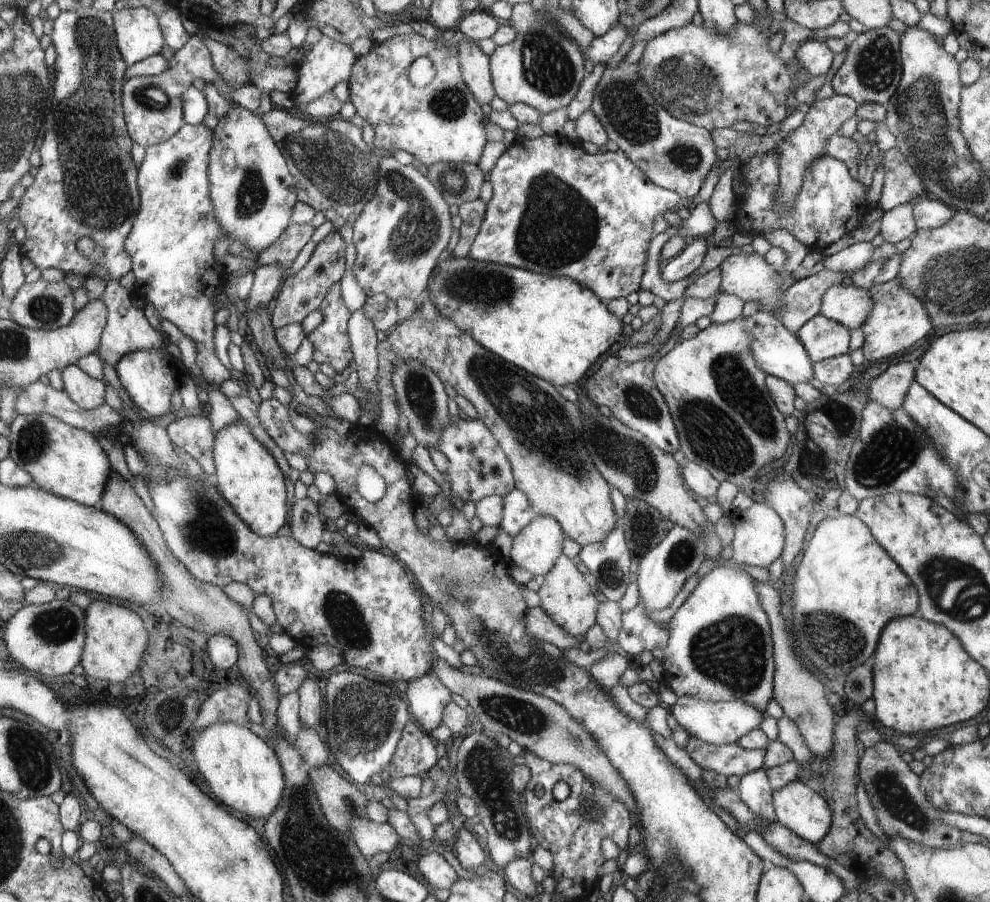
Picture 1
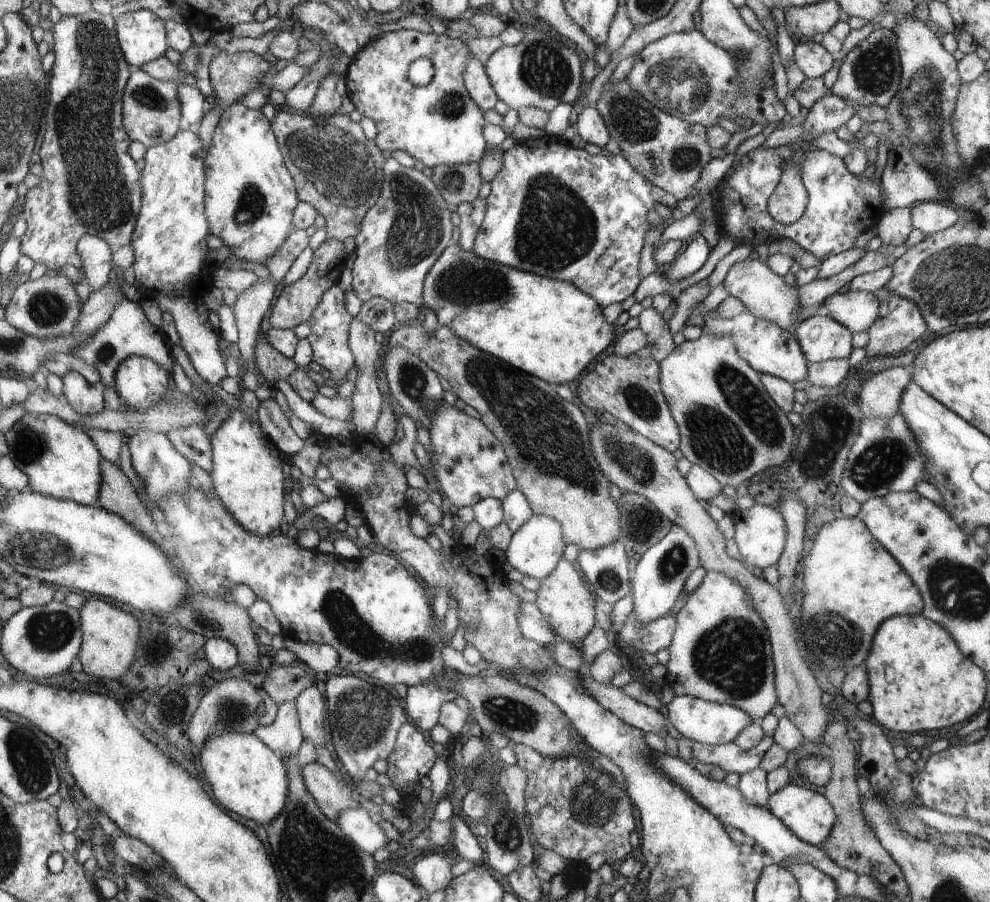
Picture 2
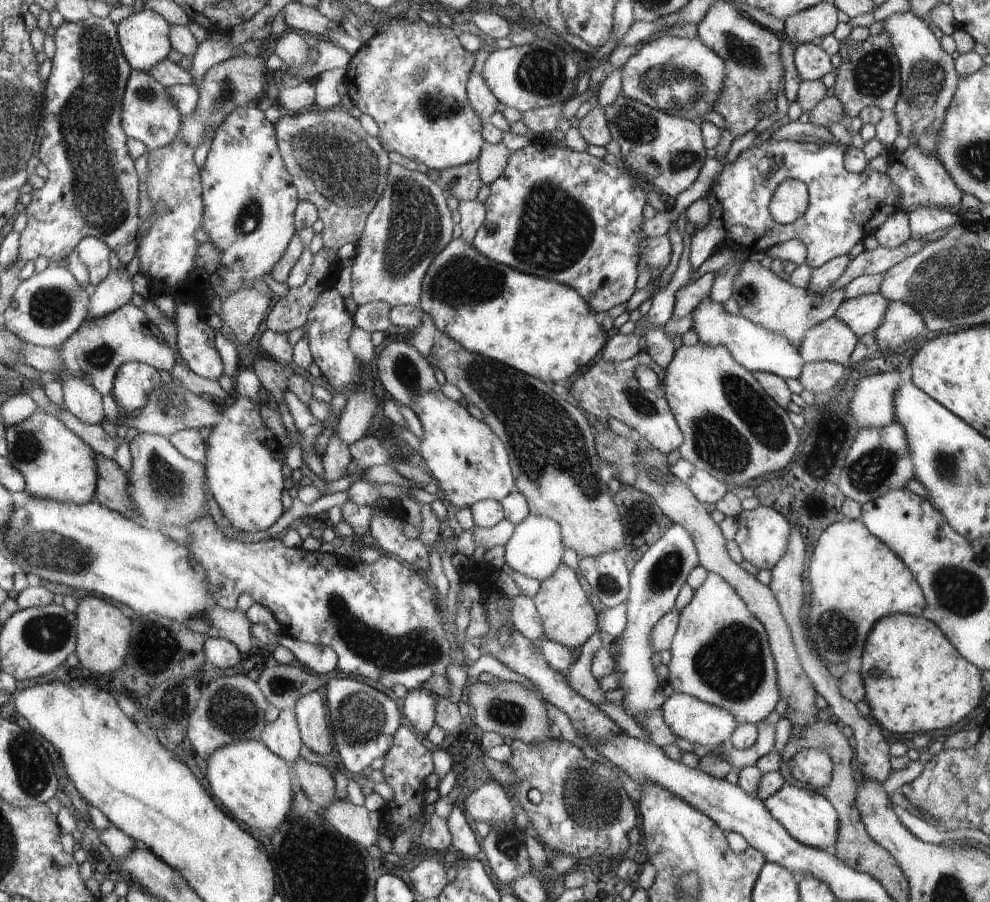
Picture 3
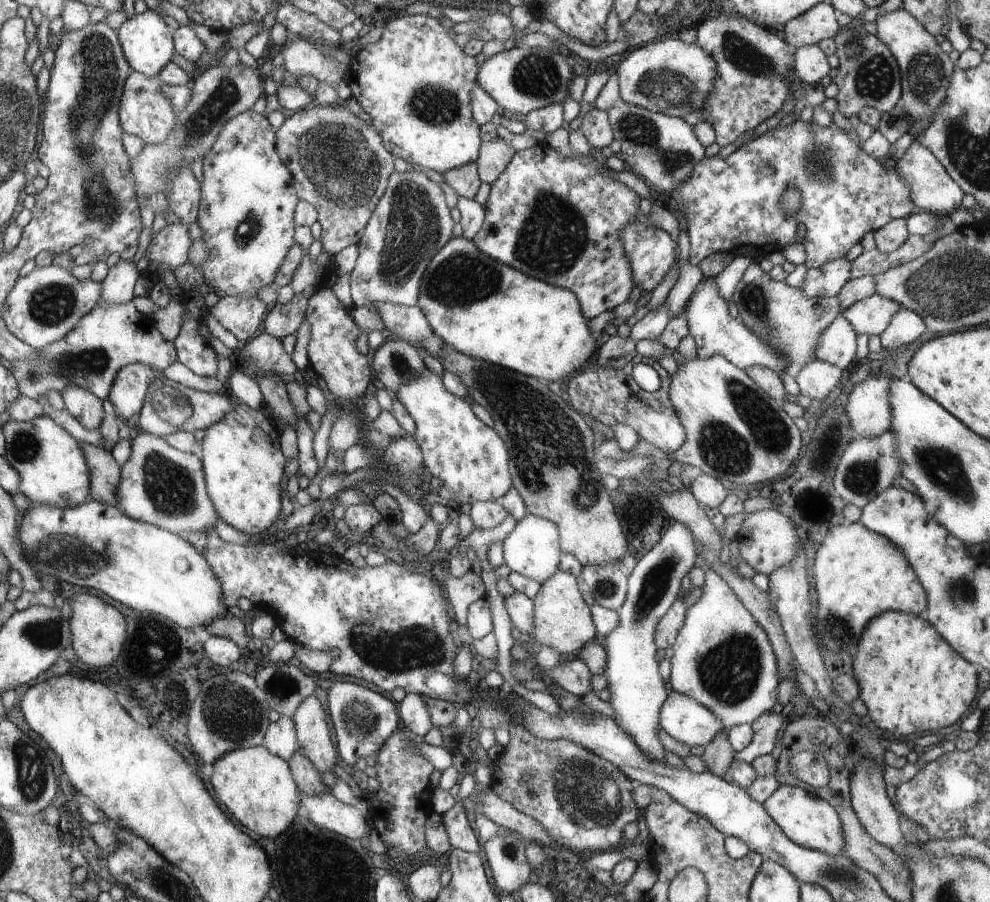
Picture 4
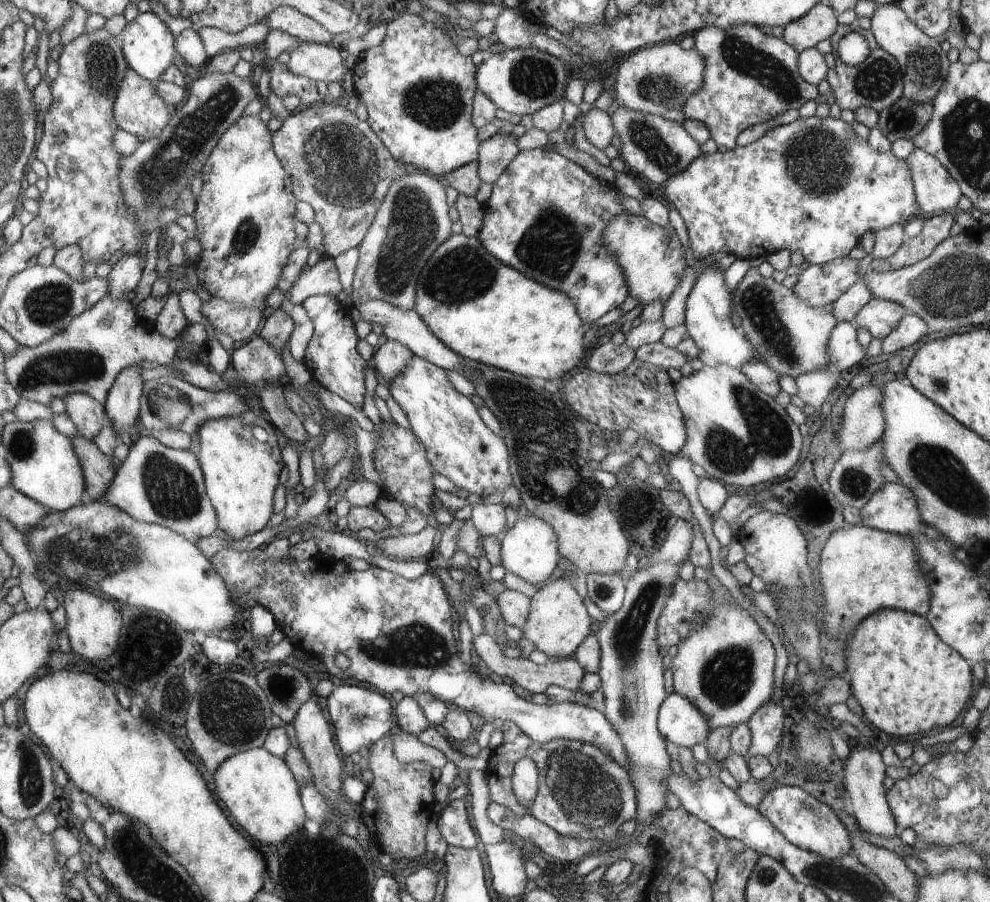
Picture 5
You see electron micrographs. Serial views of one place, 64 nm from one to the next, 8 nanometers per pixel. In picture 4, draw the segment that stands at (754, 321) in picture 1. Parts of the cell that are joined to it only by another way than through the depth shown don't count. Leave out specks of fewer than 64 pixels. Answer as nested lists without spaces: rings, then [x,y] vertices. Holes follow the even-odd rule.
[[[714,278],[703,279],[698,284],[685,308],[684,315],[688,320],[689,335],[694,338],[698,348],[697,356],[722,354],[726,356],[726,360],[732,361],[737,368],[744,370],[762,366],[774,372],[795,374],[793,367],[790,366],[790,358],[780,348],[774,348],[774,344],[770,344],[765,337],[741,322],[738,316],[729,313],[729,301],[722,296],[721,283],[716,282]]]

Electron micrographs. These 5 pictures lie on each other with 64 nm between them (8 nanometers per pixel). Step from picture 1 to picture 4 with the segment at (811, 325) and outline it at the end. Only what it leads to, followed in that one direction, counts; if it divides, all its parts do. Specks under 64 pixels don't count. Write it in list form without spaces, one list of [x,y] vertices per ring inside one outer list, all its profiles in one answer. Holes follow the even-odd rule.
[[[839,315],[822,332],[821,339],[818,340],[816,356],[820,361],[828,362],[838,366],[842,371],[846,370],[856,358],[857,333],[842,315]]]

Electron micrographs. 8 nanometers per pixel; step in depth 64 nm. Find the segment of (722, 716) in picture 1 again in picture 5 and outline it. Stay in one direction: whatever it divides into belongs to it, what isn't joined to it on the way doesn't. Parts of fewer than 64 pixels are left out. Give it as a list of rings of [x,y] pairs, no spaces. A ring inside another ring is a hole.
[[[674,692],[661,704],[658,725],[665,740],[691,749],[706,742],[713,730],[709,717],[693,701]]]

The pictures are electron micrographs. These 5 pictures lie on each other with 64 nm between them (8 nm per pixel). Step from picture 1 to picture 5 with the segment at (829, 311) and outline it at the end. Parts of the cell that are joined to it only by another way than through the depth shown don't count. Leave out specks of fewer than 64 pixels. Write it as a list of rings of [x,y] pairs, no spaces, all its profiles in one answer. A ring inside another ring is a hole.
[[[872,298],[868,304],[858,308],[854,318],[857,328],[867,329],[873,338],[884,339],[901,323],[907,311],[896,302]]]

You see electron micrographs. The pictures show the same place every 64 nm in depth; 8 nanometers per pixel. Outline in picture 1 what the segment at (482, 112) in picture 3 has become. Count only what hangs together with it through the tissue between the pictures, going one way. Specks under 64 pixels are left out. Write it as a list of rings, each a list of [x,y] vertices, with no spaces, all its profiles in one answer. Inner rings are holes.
[[[472,40],[457,42],[462,80],[478,104],[490,104],[495,93],[490,72],[490,58]]]

